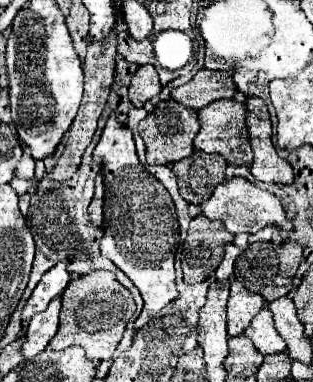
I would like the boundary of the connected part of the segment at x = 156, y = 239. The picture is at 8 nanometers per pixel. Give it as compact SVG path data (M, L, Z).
M111 112L103 128L101 140L93 150L93 160L101 166L105 180L105 234L101 240L101 254L125 272L141 292L145 306L135 320L135 330L139 330L153 318L153 314L177 298L173 260L179 244L179 224L175 204L169 192L165 192L165 186L145 172L137 160L131 130L119 124L115 112Z

